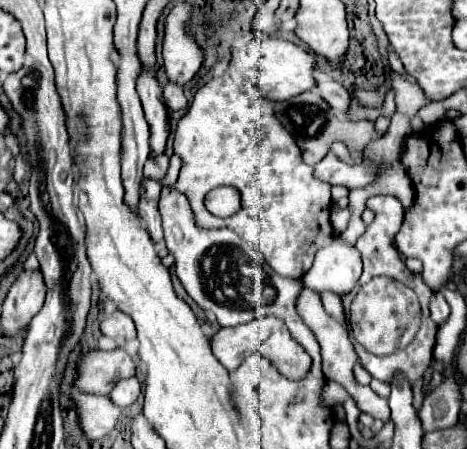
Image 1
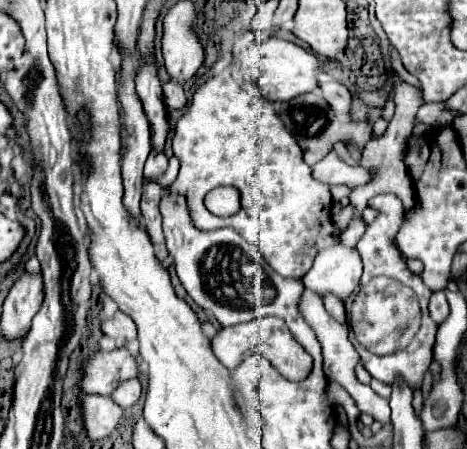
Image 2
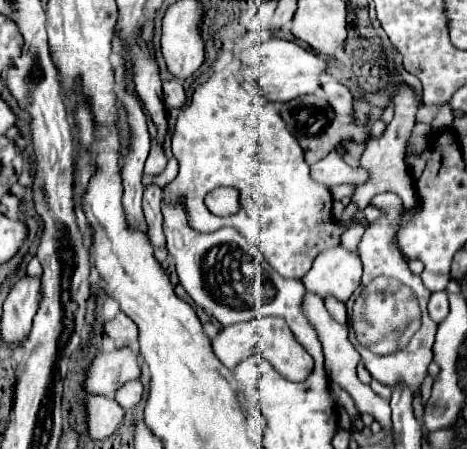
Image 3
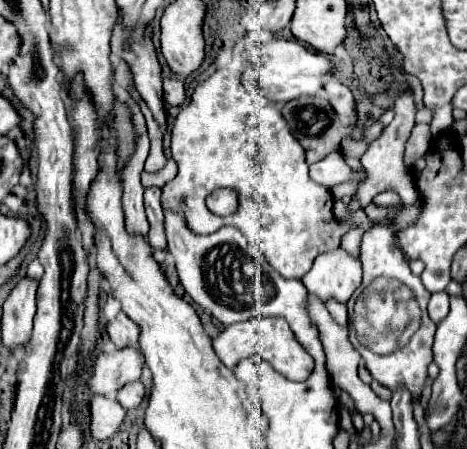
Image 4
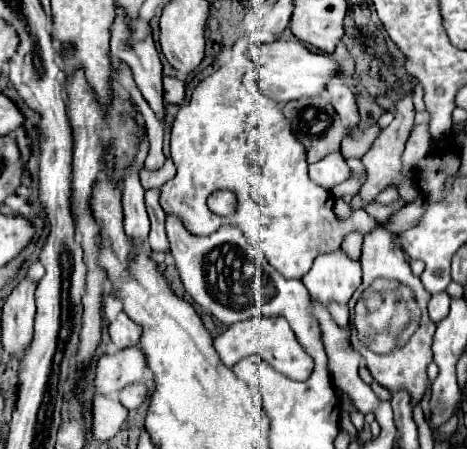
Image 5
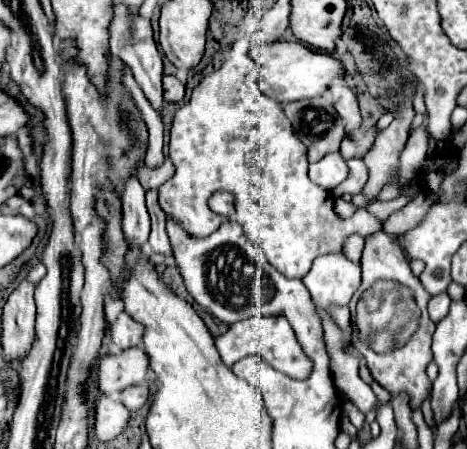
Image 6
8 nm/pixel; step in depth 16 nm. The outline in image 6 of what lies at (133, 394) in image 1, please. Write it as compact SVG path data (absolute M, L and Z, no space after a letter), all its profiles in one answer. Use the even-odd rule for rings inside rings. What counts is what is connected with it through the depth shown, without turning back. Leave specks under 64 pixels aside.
M146 384L128 386L128 388L122 390L120 398L122 398L122 402L124 402L124 406L128 410L138 410L146 402L146 398L148 398L148 386Z

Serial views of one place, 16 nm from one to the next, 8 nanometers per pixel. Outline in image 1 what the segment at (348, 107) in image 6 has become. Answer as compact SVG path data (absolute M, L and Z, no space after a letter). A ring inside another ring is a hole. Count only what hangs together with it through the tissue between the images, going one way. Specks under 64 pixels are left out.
M330 80L330 84L316 84L316 88L318 88L318 92L322 94L324 100L330 100L330 108L336 114L346 112L348 104L350 104L350 92L342 84Z

